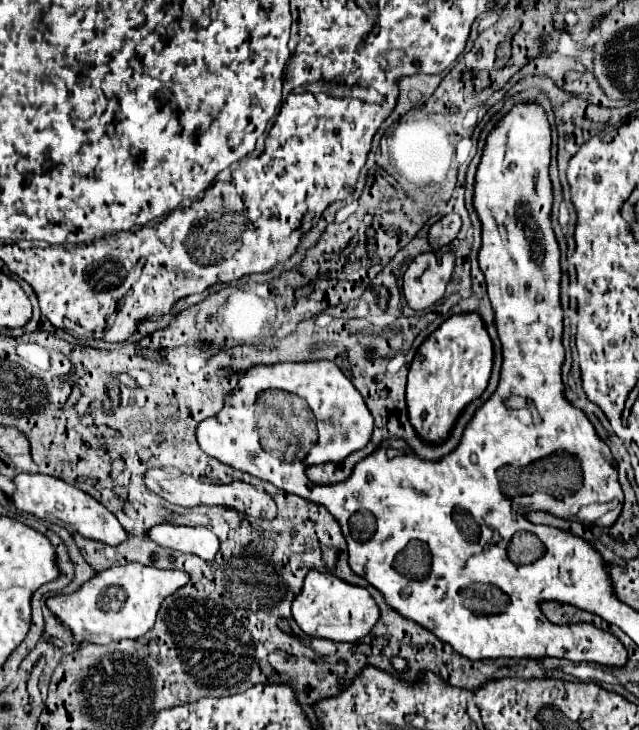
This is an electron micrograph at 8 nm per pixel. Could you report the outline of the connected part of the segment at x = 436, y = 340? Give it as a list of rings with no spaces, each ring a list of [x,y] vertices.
[[[477,312],[455,314],[419,346],[407,382],[409,420],[423,440],[443,442],[461,410],[483,394],[493,366],[493,342]]]

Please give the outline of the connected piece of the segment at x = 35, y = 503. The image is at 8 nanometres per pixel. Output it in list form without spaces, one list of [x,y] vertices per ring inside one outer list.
[[[17,474],[13,482],[15,482],[15,492],[11,496],[11,502],[15,504],[17,510],[35,514],[41,520],[53,522],[61,528],[69,528],[69,532],[73,534],[81,534],[85,538],[91,538],[109,546],[117,546],[127,540],[127,530],[121,528],[119,520],[103,504],[99,504],[95,498],[81,492],[79,488],[59,478],[43,476],[43,474]]]

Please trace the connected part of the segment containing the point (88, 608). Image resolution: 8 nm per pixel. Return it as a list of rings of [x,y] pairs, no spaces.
[[[143,564],[113,566],[95,574],[73,594],[59,594],[47,600],[47,608],[73,632],[79,642],[109,644],[123,638],[143,636],[153,624],[161,602],[189,582],[185,570],[159,570]]]

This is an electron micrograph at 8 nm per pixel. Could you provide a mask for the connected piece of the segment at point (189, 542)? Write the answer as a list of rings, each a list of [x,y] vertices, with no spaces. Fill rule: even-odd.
[[[159,524],[149,530],[149,538],[161,548],[171,548],[195,554],[203,560],[213,560],[219,552],[219,538],[209,528],[191,528],[175,524]]]

